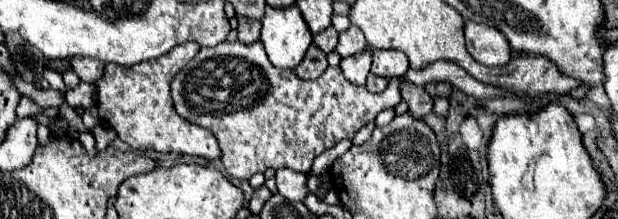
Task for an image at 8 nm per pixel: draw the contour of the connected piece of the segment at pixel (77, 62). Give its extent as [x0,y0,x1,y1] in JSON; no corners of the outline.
[71,57,103,85]

